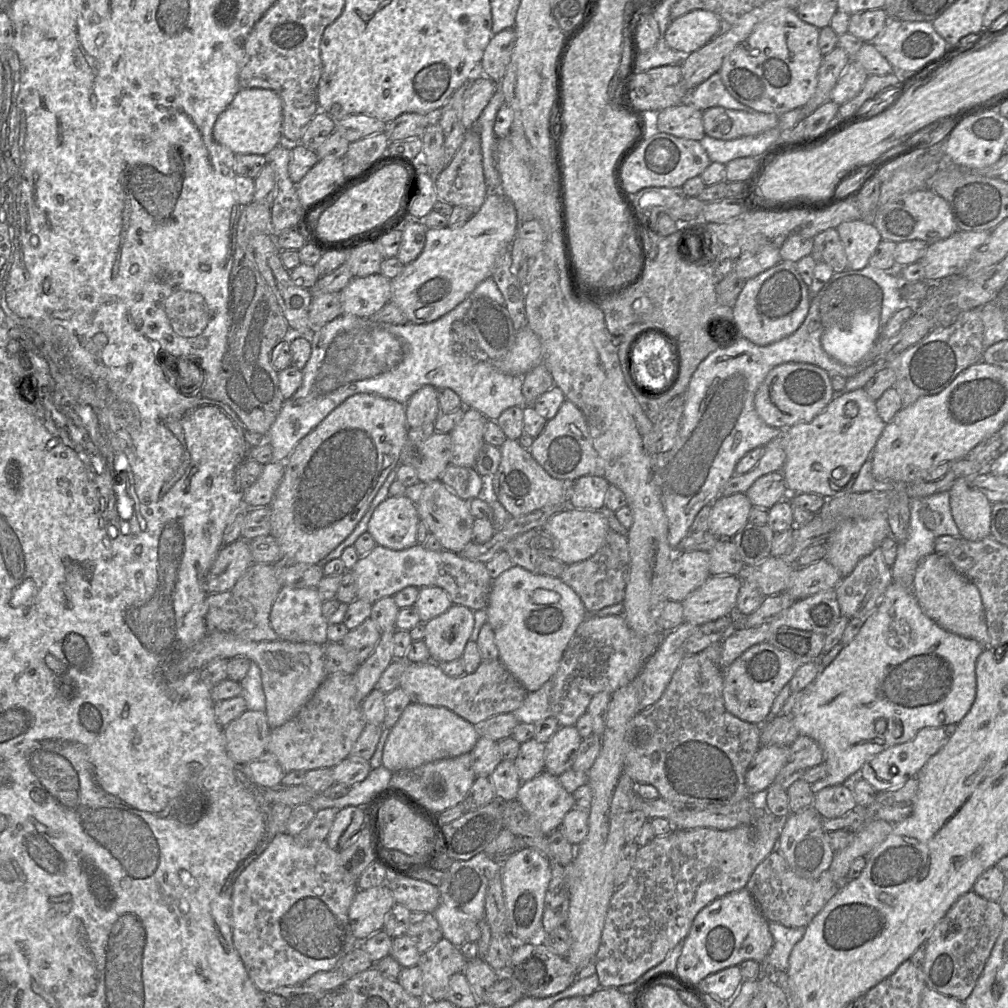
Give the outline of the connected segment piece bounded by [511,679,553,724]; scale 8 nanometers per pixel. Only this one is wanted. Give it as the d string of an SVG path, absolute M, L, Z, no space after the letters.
M550 679L537 691L527 692L521 706L511 712L518 722L536 724L543 719L551 717L549 697L552 687L552 679Z

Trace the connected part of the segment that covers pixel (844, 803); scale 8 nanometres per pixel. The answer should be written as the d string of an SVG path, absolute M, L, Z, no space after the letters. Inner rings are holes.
M837 784L826 787L815 794L813 808L822 819L839 818L857 807L852 790Z

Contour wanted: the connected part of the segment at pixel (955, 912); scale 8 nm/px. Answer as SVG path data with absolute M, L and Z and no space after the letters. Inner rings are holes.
M973 890L961 896L936 925L925 943L923 962L928 988L961 1002L972 993L1001 932L1004 914L998 901L989 901Z

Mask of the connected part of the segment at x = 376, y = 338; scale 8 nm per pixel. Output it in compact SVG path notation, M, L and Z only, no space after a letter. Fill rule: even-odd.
M471 294L464 301L458 304L454 309L452 309L450 312L448 312L447 314L443 315L439 319L430 323L390 324L390 323L384 323L384 322L375 322L369 318L361 318L352 314L341 314L340 316L326 323L322 327L314 328L312 334L309 335L310 342L311 342L311 355L305 367L301 370L303 372L302 384L292 397L284 400L281 410L275 422L273 423L273 425L271 426L271 428L269 429L266 435L266 440L270 443L272 447L273 462L284 462L288 458L288 456L291 454L291 452L293 451L297 443L303 437L305 437L313 429L315 429L341 403L343 403L349 397L358 393L373 394L382 398L392 399L401 404L406 405L406 403L411 398L411 396L425 385L431 385L435 387L436 389L449 388L458 394L458 396L460 397L463 403L463 406L465 406L466 409L475 409L476 411L479 411L480 413L482 413L486 418L488 418L489 420L493 420L493 421L494 420L496 421L500 417L501 413L510 407L513 407L513 406L525 407L526 406L525 399L524 399L523 392L522 392L522 384L523 384L522 377L509 375L500 371L499 369L494 367L494 365L492 364L490 360L478 359L477 357L474 356L474 353L468 353L468 351L465 348L463 348L463 346L458 345L456 342L453 341L451 337L450 329L451 329L452 324L455 321L459 321L459 320L462 321L472 304L472 300L470 296Z

